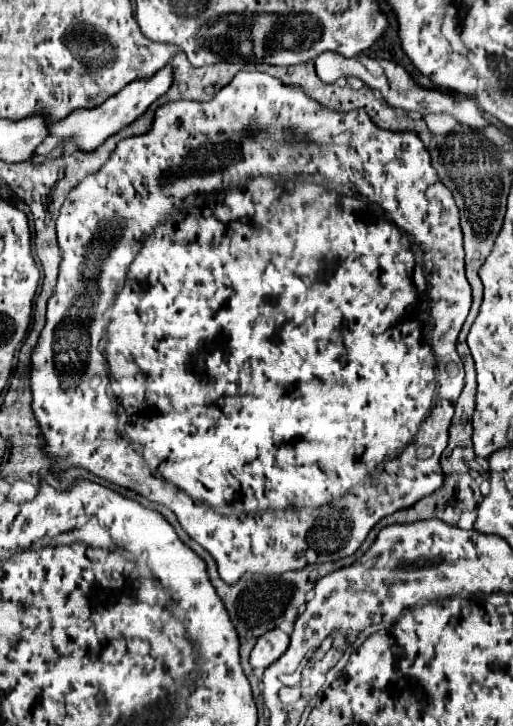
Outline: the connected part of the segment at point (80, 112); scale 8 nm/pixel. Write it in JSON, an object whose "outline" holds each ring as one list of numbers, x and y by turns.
{"outline":[[166,65,166,69,160,69,154,77,150,77,150,81,134,81,134,83,126,85,126,89,122,89,120,93,110,97,106,103,102,103,102,105,98,105,94,109,76,109,68,117,64,117,62,121,50,123,50,133,52,135,60,135,60,137,76,137,78,139,78,147,82,151,92,151,98,145,102,145,102,141,106,137,118,133,122,127,130,125,132,121,142,117,142,113,158,97,162,97,166,93,166,89,170,89,170,81,172,79,174,79,174,73,170,73,170,65]]}

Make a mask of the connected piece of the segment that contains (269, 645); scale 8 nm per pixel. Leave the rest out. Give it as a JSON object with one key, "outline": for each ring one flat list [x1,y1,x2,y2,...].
{"outline":[[272,629,270,633,262,635,252,653,250,653,250,665,254,671,264,671,268,665,272,665,290,645,290,637,282,629]]}

